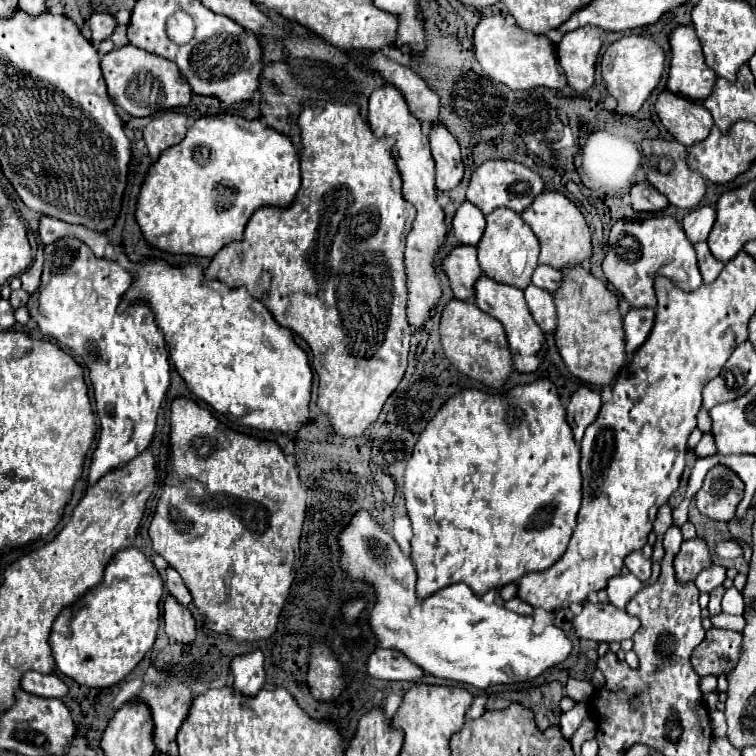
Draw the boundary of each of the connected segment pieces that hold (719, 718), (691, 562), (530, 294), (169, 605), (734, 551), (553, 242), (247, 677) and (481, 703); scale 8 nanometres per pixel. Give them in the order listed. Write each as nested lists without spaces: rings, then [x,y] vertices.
[[[715,710],[709,714],[711,719],[710,725],[712,728],[712,735],[717,738],[727,737],[727,723],[725,715],[722,711]]]
[[[694,538],[694,540],[684,540],[680,546],[680,552],[674,558],[674,570],[676,570],[676,580],[680,584],[694,582],[696,576],[712,566],[712,552],[706,544],[704,538]]]
[[[530,284],[526,290],[526,304],[532,312],[532,318],[544,332],[552,332],[556,328],[556,308],[552,302],[552,294],[544,288]]]
[[[172,596],[164,600],[164,628],[166,634],[180,644],[192,644],[196,638],[196,620],[192,612]]]
[[[730,540],[730,542],[720,542],[720,544],[716,546],[716,552],[718,552],[720,558],[728,558],[728,560],[734,560],[734,558],[744,556],[744,548],[742,548],[738,542],[734,542],[734,540]]]
[[[544,190],[536,200],[520,214],[524,222],[532,228],[540,242],[540,262],[548,264],[552,268],[564,268],[568,264],[580,264],[584,258],[592,256],[592,244],[590,244],[590,230],[582,216],[582,212],[570,202],[566,196]]]
[[[254,650],[244,656],[234,656],[232,664],[232,674],[234,674],[234,688],[240,690],[242,694],[256,694],[264,686],[264,656],[260,650]]]
[[[486,692],[478,694],[478,696],[474,698],[474,702],[472,702],[472,706],[470,706],[466,718],[478,718],[478,716],[486,710],[486,702],[488,702],[488,694],[486,694]]]

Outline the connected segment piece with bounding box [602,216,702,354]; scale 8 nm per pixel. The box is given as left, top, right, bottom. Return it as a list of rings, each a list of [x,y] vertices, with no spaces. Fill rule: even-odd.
[[[654,216],[642,222],[618,220],[610,230],[602,270],[608,282],[628,300],[630,306],[634,306],[624,316],[624,340],[628,354],[636,352],[636,348],[644,344],[654,326],[652,308],[656,308],[654,294],[656,276],[666,276],[668,280],[672,280],[672,284],[686,292],[692,292],[702,284],[702,276],[696,264],[696,252],[674,216]]]

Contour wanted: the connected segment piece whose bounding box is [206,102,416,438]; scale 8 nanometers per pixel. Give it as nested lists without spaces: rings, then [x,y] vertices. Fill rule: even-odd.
[[[324,102],[322,106],[306,106],[302,104],[302,112],[298,116],[298,126],[300,126],[300,136],[302,136],[302,152],[300,152],[300,164],[302,164],[302,186],[294,198],[294,202],[286,208],[278,206],[262,206],[258,208],[244,230],[244,238],[230,242],[224,246],[210,262],[206,268],[206,280],[216,278],[228,286],[246,286],[252,296],[256,296],[276,318],[278,324],[290,328],[298,336],[302,336],[308,346],[312,348],[312,364],[318,372],[318,408],[326,416],[330,416],[332,430],[342,436],[342,438],[356,438],[362,436],[364,430],[376,422],[384,402],[388,396],[396,390],[400,384],[404,372],[406,372],[406,362],[408,362],[408,350],[410,350],[410,324],[406,316],[408,308],[408,286],[406,286],[406,264],[404,264],[404,244],[406,244],[406,234],[410,232],[410,226],[416,216],[416,208],[404,200],[402,196],[402,178],[396,166],[396,160],[392,156],[392,138],[378,138],[370,124],[362,118],[360,108],[356,104],[330,104]]]

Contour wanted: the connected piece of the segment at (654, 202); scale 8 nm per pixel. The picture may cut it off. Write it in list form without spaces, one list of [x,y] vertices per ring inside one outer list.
[[[636,182],[630,190],[630,196],[632,196],[632,208],[638,212],[658,212],[668,206],[666,196],[660,194],[648,182]]]

